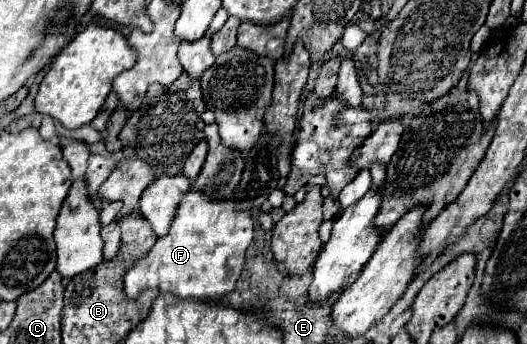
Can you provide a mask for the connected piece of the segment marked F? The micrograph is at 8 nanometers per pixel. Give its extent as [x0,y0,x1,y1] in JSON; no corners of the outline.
[124,192,254,302]

